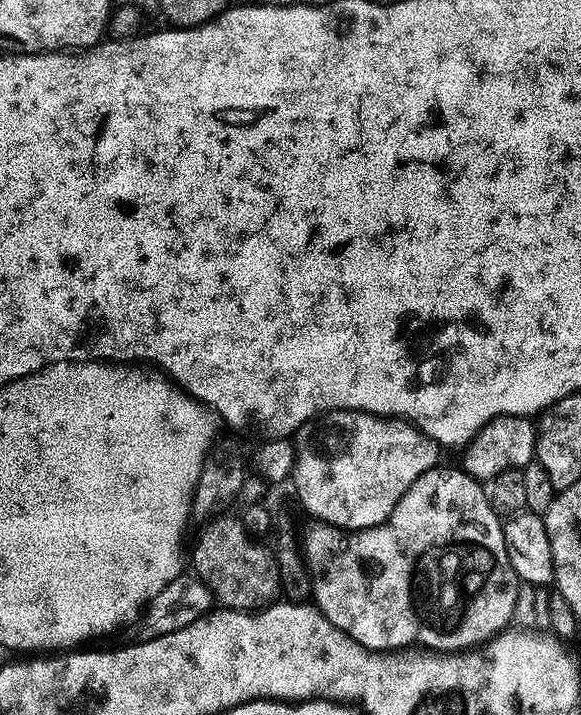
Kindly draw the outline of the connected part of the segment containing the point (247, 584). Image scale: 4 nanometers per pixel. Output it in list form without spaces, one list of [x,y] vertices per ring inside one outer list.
[[[221,514],[204,527],[204,537],[192,556],[192,564],[195,575],[211,588],[215,603],[238,612],[254,612],[277,603],[281,595],[277,557],[268,553],[263,543],[251,539],[243,519]]]

